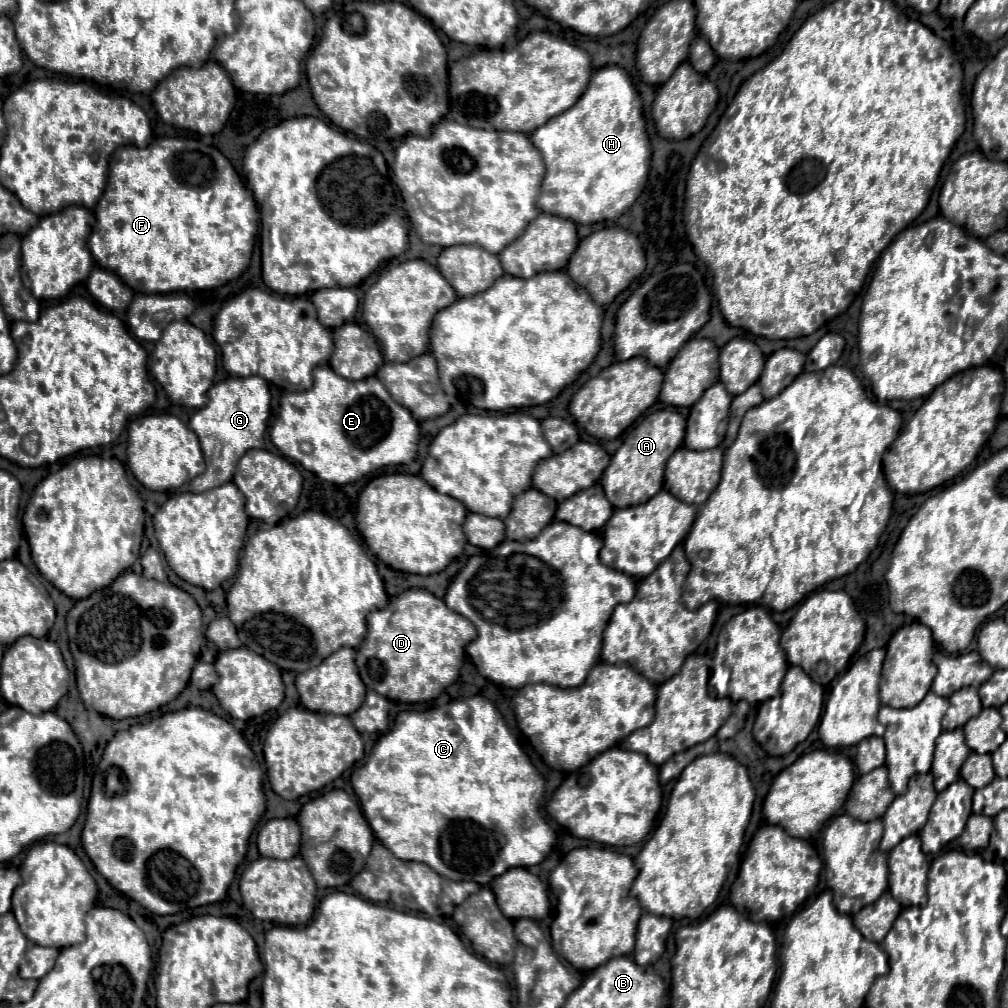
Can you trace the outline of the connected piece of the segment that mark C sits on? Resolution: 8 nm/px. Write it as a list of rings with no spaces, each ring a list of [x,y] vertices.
[[[472,696],[472,698],[464,698],[464,700],[452,700],[446,706],[438,706],[438,708],[430,708],[430,710],[408,710],[408,712],[400,712],[396,716],[394,728],[384,734],[372,748],[370,758],[366,760],[364,766],[358,768],[358,772],[352,772],[352,786],[356,792],[356,774],[358,774],[358,798],[364,810],[364,816],[370,824],[370,828],[374,830],[376,838],[394,852],[394,856],[398,856],[400,860],[416,860],[416,862],[424,862],[430,868],[434,868],[438,874],[450,878],[450,880],[472,880],[478,884],[488,884],[492,878],[504,874],[508,868],[514,866],[532,866],[532,864],[540,864],[548,852],[554,846],[556,834],[550,828],[550,824],[544,820],[544,816],[540,814],[540,798],[544,796],[544,786],[546,780],[540,776],[540,772],[534,768],[534,764],[530,762],[530,758],[526,756],[526,752],[520,748],[520,744],[512,738],[506,722],[502,720],[502,716],[496,712],[494,704],[490,700],[486,700],[484,696]]]

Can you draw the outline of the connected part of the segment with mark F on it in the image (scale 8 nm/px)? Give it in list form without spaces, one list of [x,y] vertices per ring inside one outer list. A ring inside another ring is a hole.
[[[156,138],[150,146],[138,148],[138,146],[124,146],[116,148],[110,160],[108,170],[108,184],[102,194],[102,198],[96,204],[96,220],[98,230],[90,236],[90,252],[100,268],[108,268],[110,272],[116,272],[124,284],[128,284],[138,294],[166,294],[166,292],[196,292],[196,290],[210,290],[224,286],[230,280],[236,280],[244,268],[250,264],[252,251],[259,233],[260,214],[252,192],[244,186],[244,182],[238,182],[238,174],[230,160],[214,146],[202,144],[194,138]]]

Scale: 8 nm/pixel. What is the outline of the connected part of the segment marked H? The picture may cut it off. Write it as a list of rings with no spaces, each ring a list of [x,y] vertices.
[[[622,66],[598,68],[592,74],[588,88],[580,96],[580,100],[560,116],[554,116],[544,126],[536,128],[530,134],[530,140],[540,150],[546,164],[542,194],[538,198],[538,208],[546,214],[554,214],[578,224],[614,220],[630,210],[648,180],[652,150],[642,116],[642,100]]]

